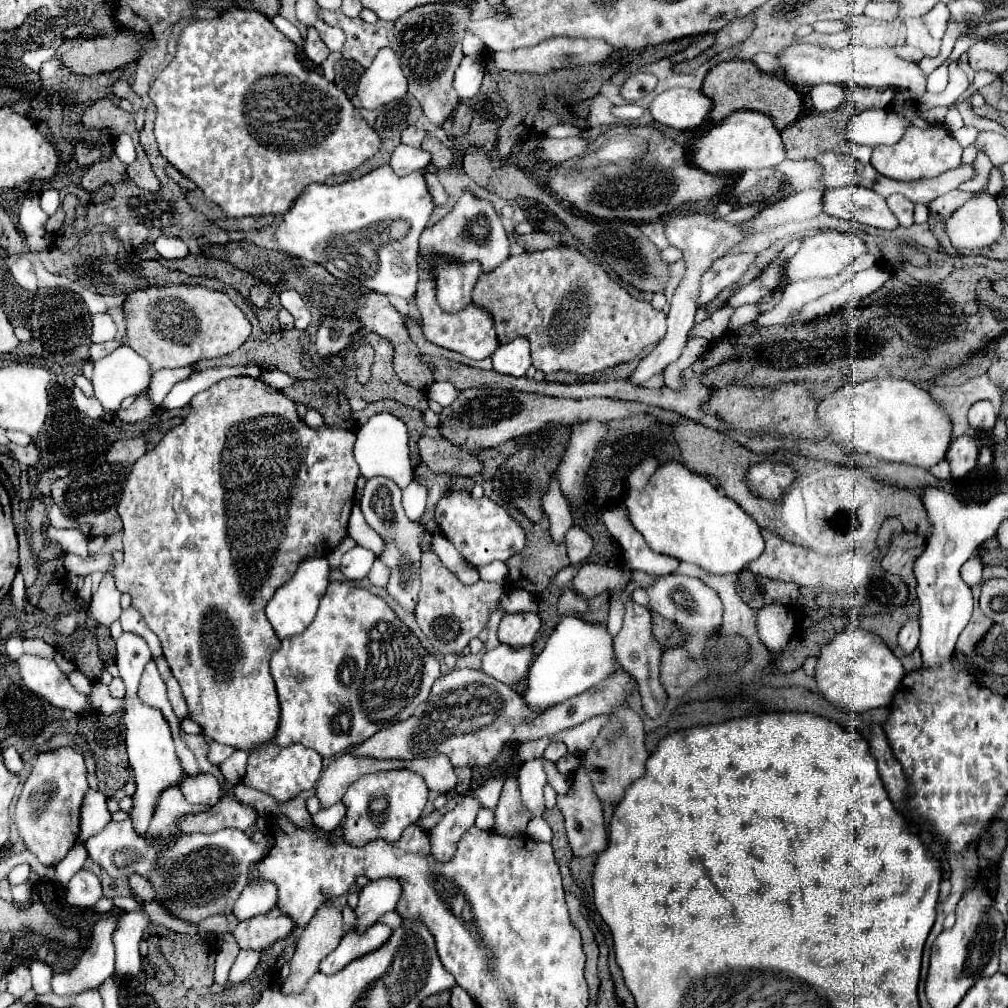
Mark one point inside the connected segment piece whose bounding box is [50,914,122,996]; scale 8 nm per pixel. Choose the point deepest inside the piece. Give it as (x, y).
(97, 963)

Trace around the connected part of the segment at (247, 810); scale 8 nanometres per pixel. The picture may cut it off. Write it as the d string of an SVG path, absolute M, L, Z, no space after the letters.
M222 796L216 806L184 816L180 820L180 830L184 832L198 832L198 834L212 834L222 828L238 828L238 830L250 830L258 818L258 812L240 802L236 796Z

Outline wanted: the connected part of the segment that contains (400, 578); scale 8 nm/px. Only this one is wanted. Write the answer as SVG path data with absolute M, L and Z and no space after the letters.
M372 478L366 482L364 492L362 492L362 514L368 522L370 528L374 528L380 536L388 540L388 548L380 554L382 562L392 570L390 582L386 586L388 594L398 600L406 612L414 612L416 602L418 602L418 590L420 590L420 538L426 532L424 526L412 522L406 518L400 502L400 488L388 480L388 478Z

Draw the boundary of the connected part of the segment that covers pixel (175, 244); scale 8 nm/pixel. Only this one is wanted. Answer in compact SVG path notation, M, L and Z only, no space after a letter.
M160 236L156 242L156 252L162 258L184 258L188 256L188 246L180 240L180 238L168 238L168 236Z

